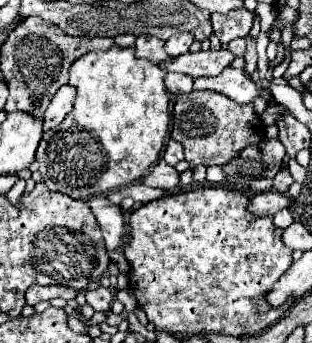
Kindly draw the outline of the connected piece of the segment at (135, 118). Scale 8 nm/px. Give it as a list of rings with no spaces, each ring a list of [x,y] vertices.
[[[110,47],[108,51],[90,51],[70,67],[70,85],[76,89],[74,109],[60,127],[44,133],[36,151],[40,173],[50,191],[60,191],[72,199],[90,199],[108,195],[142,179],[152,163],[158,161],[170,123],[170,93],[164,87],[166,71],[148,59],[134,55],[134,47]]]

